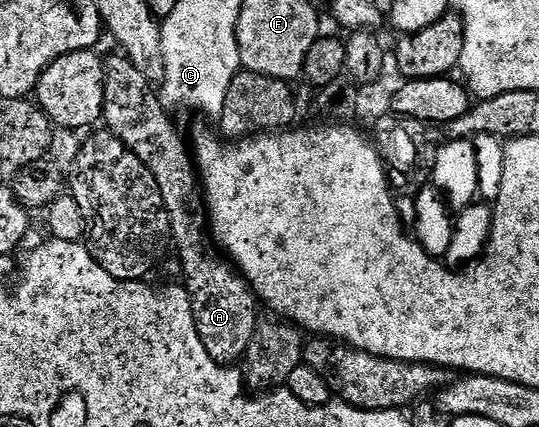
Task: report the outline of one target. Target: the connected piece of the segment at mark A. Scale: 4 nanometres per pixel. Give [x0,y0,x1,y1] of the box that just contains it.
[102,52,260,366]

